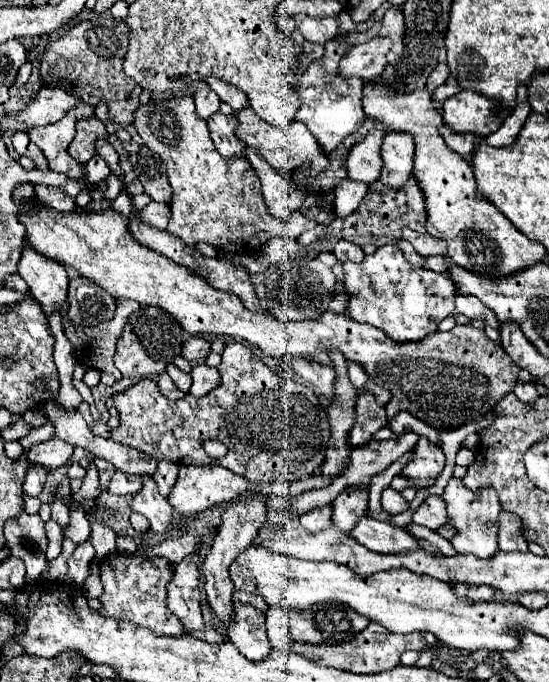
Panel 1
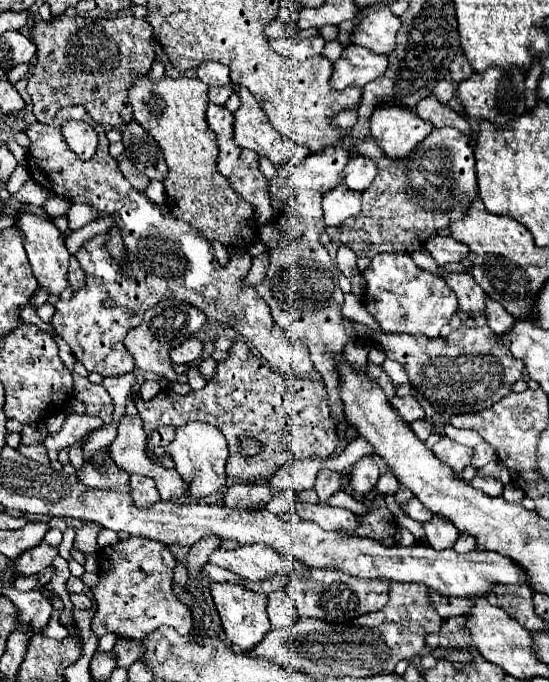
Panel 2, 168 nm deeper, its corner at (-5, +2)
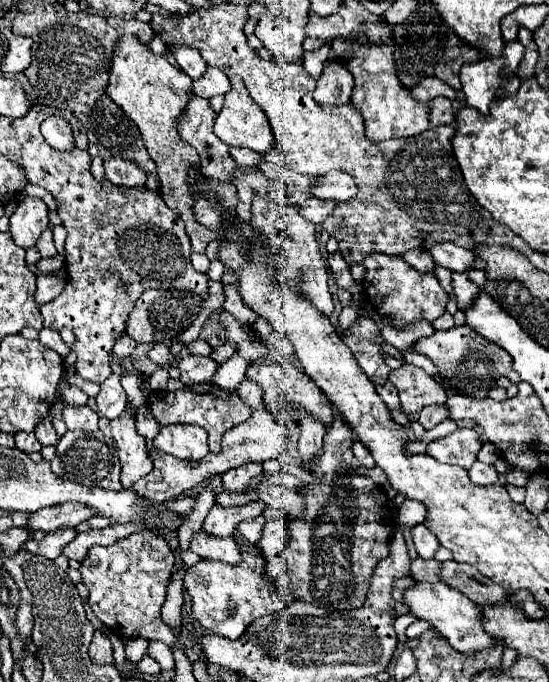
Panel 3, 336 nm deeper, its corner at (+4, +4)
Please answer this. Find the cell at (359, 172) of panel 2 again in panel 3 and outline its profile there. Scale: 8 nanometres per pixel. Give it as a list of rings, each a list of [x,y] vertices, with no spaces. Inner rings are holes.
[[[330,171],[326,177],[318,179],[318,183],[314,183],[314,197],[318,199],[332,199],[336,203],[348,201],[358,193],[358,187],[354,183],[354,179],[344,173],[344,171]]]

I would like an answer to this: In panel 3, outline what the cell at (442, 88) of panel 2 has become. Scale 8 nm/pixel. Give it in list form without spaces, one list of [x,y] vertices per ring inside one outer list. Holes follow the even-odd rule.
[[[438,97],[430,101],[430,123],[432,125],[452,125],[454,123],[454,111],[452,111],[450,99]]]

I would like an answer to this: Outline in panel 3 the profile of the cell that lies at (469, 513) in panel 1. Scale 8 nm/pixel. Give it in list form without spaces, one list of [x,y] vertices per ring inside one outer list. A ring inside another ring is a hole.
[[[476,461],[472,467],[470,467],[470,479],[478,485],[494,485],[498,483],[498,471],[494,469],[494,465],[486,465],[482,461]]]

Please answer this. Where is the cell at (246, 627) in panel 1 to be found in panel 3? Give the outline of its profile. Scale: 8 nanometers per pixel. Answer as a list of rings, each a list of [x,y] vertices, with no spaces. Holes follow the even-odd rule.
[[[234,531],[232,537],[242,551],[242,561],[238,565],[202,559],[196,565],[188,567],[184,573],[184,589],[190,593],[192,613],[196,621],[204,629],[226,639],[238,639],[254,619],[282,611],[286,607],[282,597],[272,589],[268,575],[264,573],[266,559],[262,551],[256,545],[248,543],[238,531]]]

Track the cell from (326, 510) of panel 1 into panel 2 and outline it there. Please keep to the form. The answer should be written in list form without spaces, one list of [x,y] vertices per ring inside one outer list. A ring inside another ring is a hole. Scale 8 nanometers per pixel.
[[[321,471],[317,475],[317,481],[315,481],[315,491],[317,491],[317,497],[319,497],[319,505],[325,505],[339,489],[341,489],[341,473],[335,473],[335,471]]]

